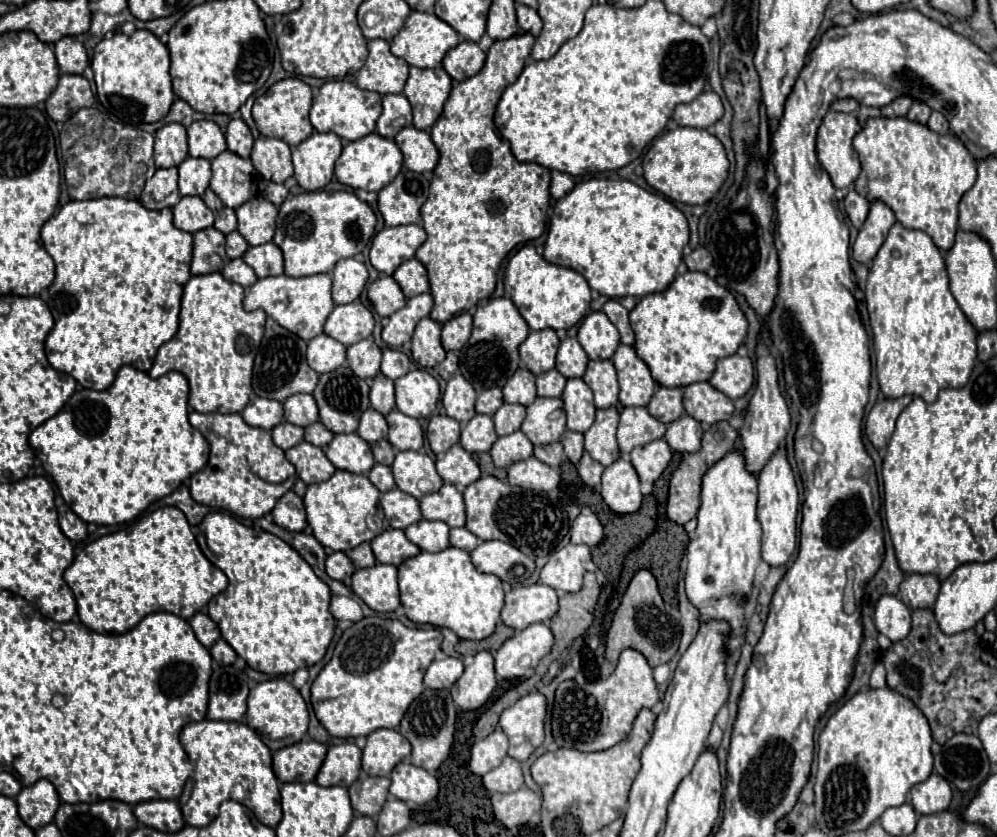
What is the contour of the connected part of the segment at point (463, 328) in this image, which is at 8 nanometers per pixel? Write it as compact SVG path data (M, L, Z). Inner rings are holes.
M469 312L453 316L449 322L443 324L443 332L441 332L443 348L447 352L449 350L459 350L469 340L471 328L473 328L473 320L471 320Z

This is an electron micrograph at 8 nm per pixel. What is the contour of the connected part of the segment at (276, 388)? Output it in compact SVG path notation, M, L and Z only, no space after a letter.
M267 318L265 324L265 336L259 346L259 352L255 356L255 368L253 368L253 392L263 398L273 398L283 402L285 398L299 394L299 392L313 392L319 380L319 374L309 368L305 360L307 342L295 336L293 332L279 326L273 318Z

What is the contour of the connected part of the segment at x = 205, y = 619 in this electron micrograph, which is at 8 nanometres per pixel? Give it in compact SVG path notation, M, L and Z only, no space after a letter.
M195 614L191 620L189 620L189 624L191 624L191 628L193 628L193 632L195 632L195 636L197 636L197 640L203 644L203 646L213 646L217 640L219 640L219 628L217 628L217 624L207 616L207 614Z

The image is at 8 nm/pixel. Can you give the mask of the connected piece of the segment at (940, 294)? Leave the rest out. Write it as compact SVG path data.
M899 222L889 230L871 262L865 300L877 356L875 372L885 398L911 394L931 404L939 390L967 384L977 358L977 332L949 290L943 252L925 232L907 230Z

